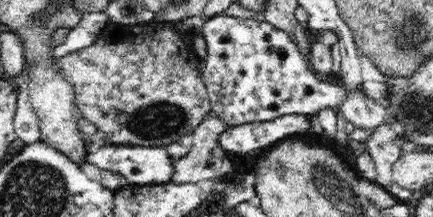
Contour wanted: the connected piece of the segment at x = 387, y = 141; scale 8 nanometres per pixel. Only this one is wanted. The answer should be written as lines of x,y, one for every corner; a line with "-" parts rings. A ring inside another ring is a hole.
380,124
366,145
375,165
374,181
389,189
392,183
394,163
402,152
400,141
396,138
394,130
390,129
390,125

